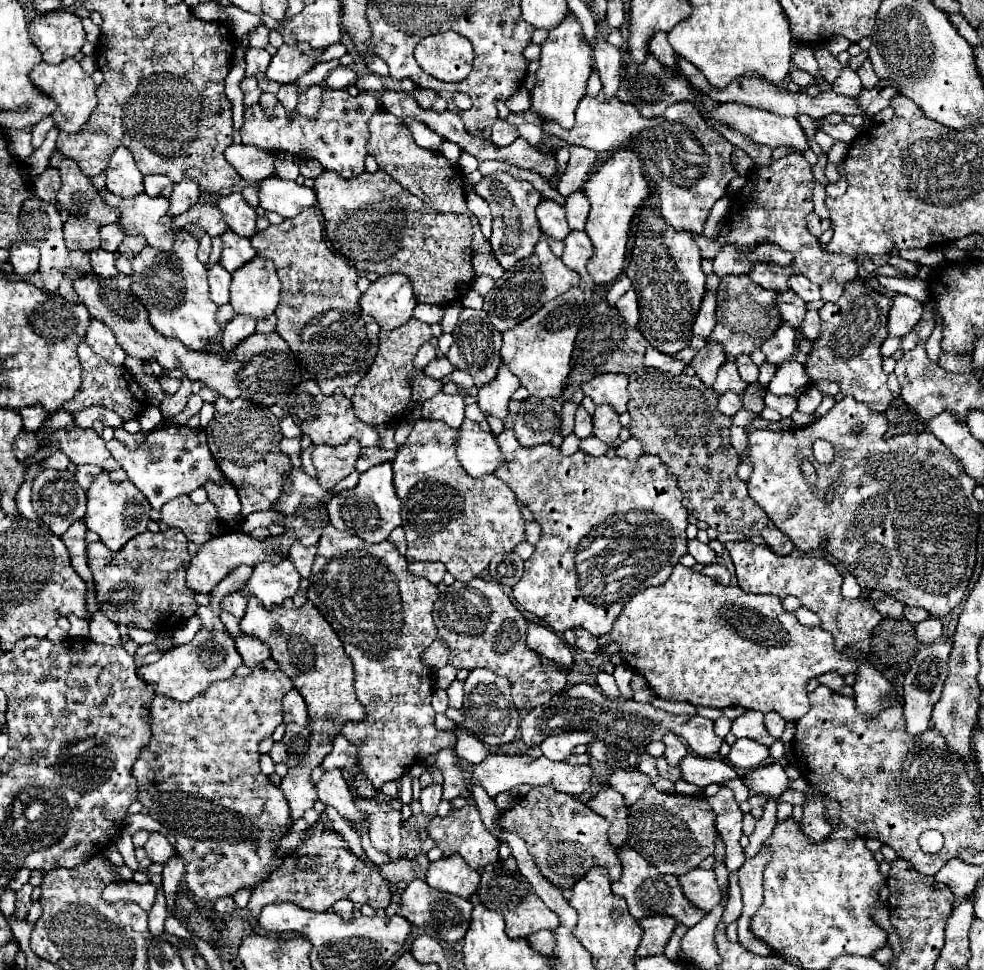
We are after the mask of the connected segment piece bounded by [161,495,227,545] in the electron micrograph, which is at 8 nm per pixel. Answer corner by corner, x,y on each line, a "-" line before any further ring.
189,495
175,497
161,509
161,523
181,529
185,537
197,545
213,537
209,531
209,525
213,521
217,521
223,529
227,529
227,525
221,523
221,519
217,519
217,507
211,501
205,501
203,505
193,505

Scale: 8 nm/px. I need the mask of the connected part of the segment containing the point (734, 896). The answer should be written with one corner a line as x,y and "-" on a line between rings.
733,871
733,873
729,875
729,901
727,901
727,905
725,905
725,911
723,911
721,923
725,923
725,925
733,923
733,921
739,917
741,907
743,907
743,903
741,903
739,879
737,879
737,871

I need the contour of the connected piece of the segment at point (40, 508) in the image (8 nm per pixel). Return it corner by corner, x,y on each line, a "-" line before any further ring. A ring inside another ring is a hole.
53,469
41,471
33,481
31,499
35,513
41,517
45,525
49,525
49,529
55,535
63,535
71,527
71,523
85,517
85,491
77,485
77,481
73,481
71,471
53,471

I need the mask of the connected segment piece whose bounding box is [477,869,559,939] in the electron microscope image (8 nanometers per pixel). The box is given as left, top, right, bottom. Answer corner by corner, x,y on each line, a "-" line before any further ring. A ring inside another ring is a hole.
495,869
495,871
485,871
481,875
481,883
477,889
479,899
483,901
483,905
491,911
497,911
503,915
505,919
505,933
511,939
521,939
521,937
529,937
535,931
541,929
557,929
559,925
559,917
537,897
537,893
533,893
533,887
529,885
529,881
525,881
525,877
521,877
519,871
507,871
507,869

